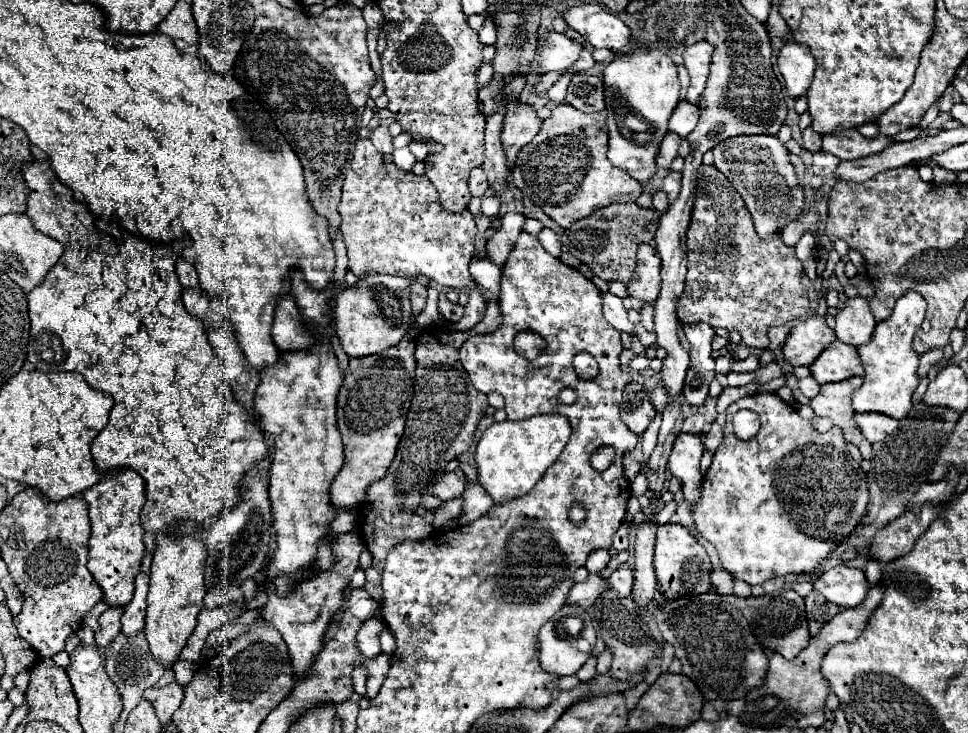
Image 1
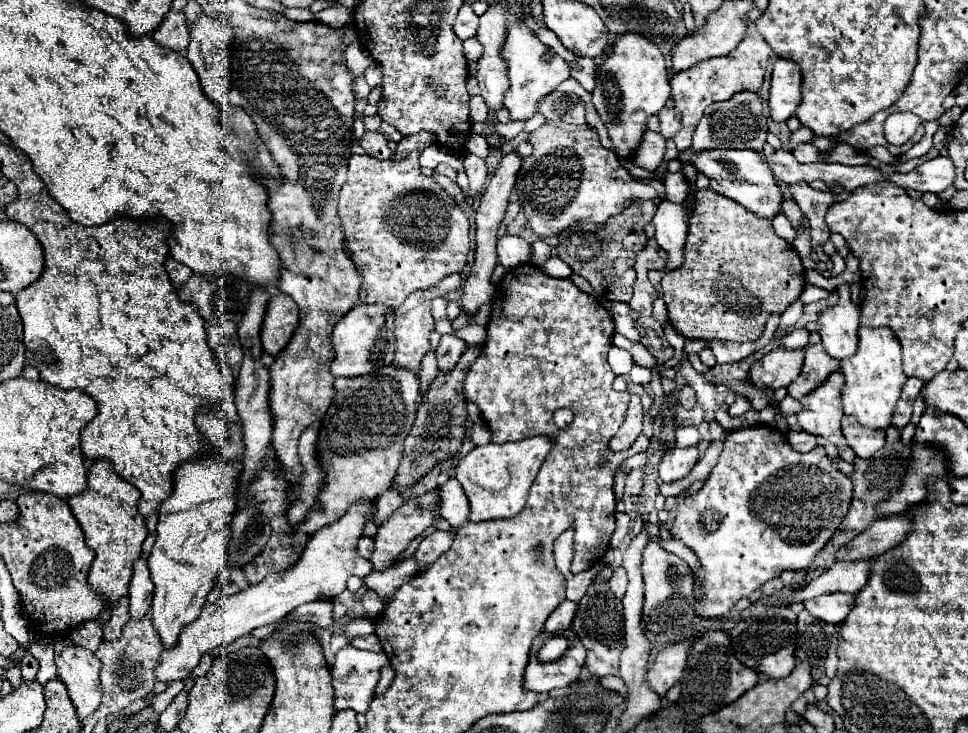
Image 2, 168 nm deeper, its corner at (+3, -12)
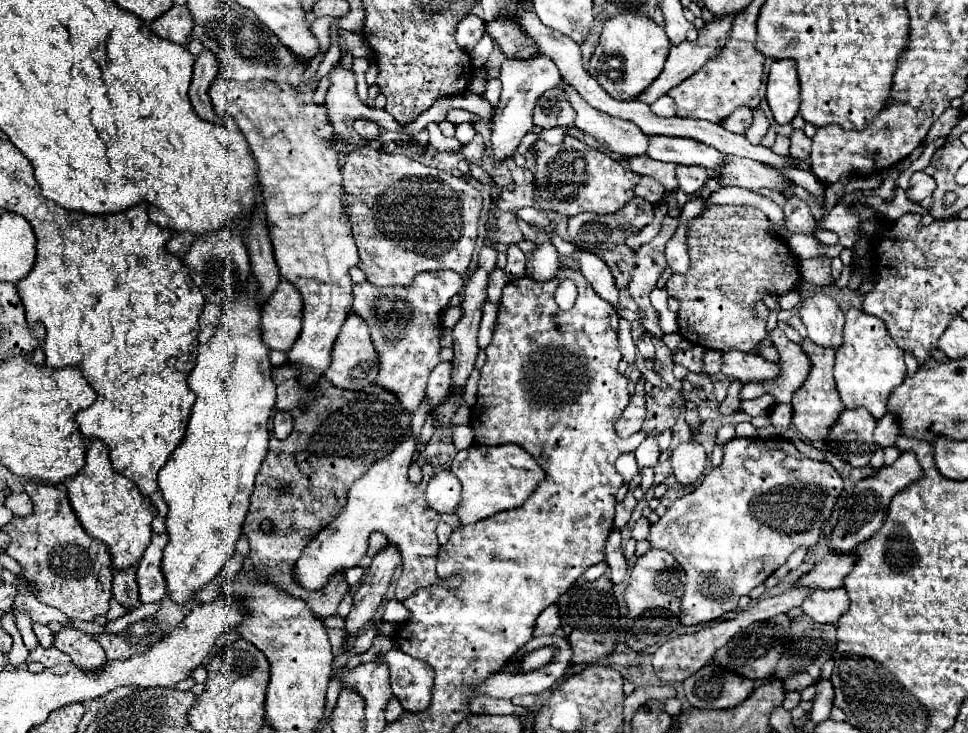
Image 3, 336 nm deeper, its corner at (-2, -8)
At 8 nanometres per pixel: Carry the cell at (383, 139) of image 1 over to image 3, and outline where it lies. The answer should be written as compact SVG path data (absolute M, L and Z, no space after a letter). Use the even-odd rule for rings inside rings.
M359 118L359 120L355 120L353 128L355 128L355 130L357 130L357 134L359 134L363 140L367 140L367 142L371 142L371 140L377 140L377 138L379 138L379 126L377 126L375 122L371 122L371 120Z

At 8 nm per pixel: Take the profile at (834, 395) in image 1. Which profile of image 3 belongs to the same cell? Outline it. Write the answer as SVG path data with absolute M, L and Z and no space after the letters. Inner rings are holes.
M803 338L801 340L803 344L803 350L807 354L811 354L811 374L809 378L805 380L805 384L795 392L793 400L791 400L791 406L793 406L793 424L795 428L807 436L811 440L811 444L819 442L819 450L823 452L829 452L829 444L827 444L827 436L837 420L837 416L845 410L841 398L839 398L839 392L837 392L837 384L835 384L835 378L833 378L833 364L835 364L835 350L831 348L819 348L817 344L811 344L811 340Z

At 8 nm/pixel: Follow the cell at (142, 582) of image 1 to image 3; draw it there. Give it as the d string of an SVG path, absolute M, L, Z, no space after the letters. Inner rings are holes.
M153 534L149 548L143 554L143 560L137 566L137 586L139 586L139 600L159 602L165 592L165 578L161 572L161 552L167 544L167 534Z

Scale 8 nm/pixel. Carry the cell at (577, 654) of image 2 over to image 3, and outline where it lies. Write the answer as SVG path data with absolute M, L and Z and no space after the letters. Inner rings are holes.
M539 636L539 638L531 638L523 650L517 654L517 658L511 660L511 664L507 664L507 668L503 672L499 672L499 676L491 676L491 680L487 680L487 684L483 684L477 694L485 694L485 696L493 696L493 698L513 698L513 696L525 696L525 694L541 694L549 688L553 688L555 684L561 684L565 680L565 674L571 666L571 656L573 656L573 648L569 644L569 640L565 636ZM539 646L553 646L557 650L557 654L551 658L551 662L539 670L533 670L533 672L521 672L519 668L519 662L525 654L537 650Z

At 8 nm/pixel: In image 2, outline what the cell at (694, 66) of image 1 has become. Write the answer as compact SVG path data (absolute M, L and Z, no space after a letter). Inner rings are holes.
M754 6L750 10L750 24L748 24L748 32L744 36L744 40L728 54L728 56L722 56L722 58L714 58L714 60L706 60L702 64L696 64L692 66L690 70L684 70L684 72L678 72L672 80L670 80L670 86L672 86L672 100L674 100L674 106L676 110L680 112L682 116L682 128L680 132L674 136L674 142L678 146L678 150L684 150L684 148L690 148L692 144L692 134L698 126L698 120L702 118L704 110L714 104L714 102L724 102L724 100L730 100L730 96L738 94L738 92L758 92L762 82L764 82L764 68L768 64L768 58L772 54L770 46L766 44L766 40L762 38L762 34L756 30L756 18L760 16L762 12Z

